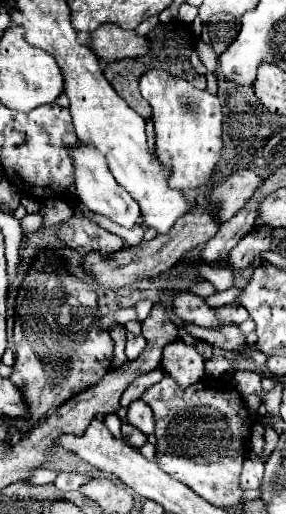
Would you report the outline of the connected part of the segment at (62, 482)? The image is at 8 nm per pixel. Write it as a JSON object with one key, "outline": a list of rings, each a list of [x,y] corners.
{"outline":[[[63,471],[63,473],[59,473],[55,485],[57,485],[61,491],[75,491],[75,489],[79,489],[81,485],[85,485],[87,481],[89,481],[87,475],[81,475],[81,473],[67,473],[67,471]]]}

